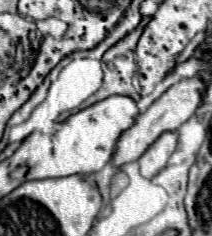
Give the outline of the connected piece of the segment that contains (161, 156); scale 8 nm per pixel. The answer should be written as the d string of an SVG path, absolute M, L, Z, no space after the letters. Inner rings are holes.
M165 132L161 134L149 148L147 152L137 160L139 172L145 178L153 178L169 160L169 156L177 148L177 134L175 132Z

